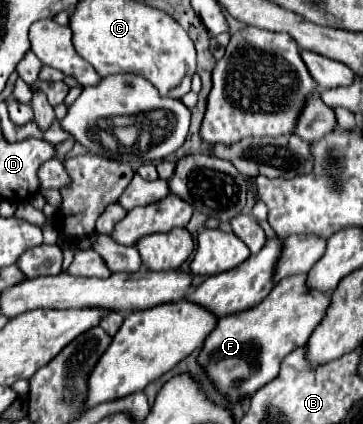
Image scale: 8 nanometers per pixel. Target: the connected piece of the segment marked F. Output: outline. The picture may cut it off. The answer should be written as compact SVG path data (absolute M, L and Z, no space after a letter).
M307 273L283 277L259 305L219 319L215 331L201 349L199 363L229 401L253 395L255 389L279 375L283 357L307 343L313 329L325 317L329 303L331 297L327 293L307 285Z

